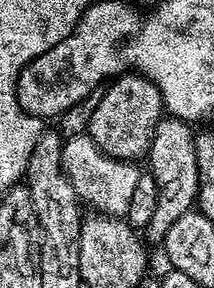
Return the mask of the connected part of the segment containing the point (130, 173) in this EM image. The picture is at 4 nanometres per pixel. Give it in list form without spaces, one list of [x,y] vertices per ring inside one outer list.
[[[87,134],[70,137],[62,146],[62,167],[74,194],[81,205],[88,204],[93,213],[117,218],[127,217],[130,210],[130,197],[134,194],[134,186],[138,186],[141,169],[127,160],[110,158],[94,143]]]

